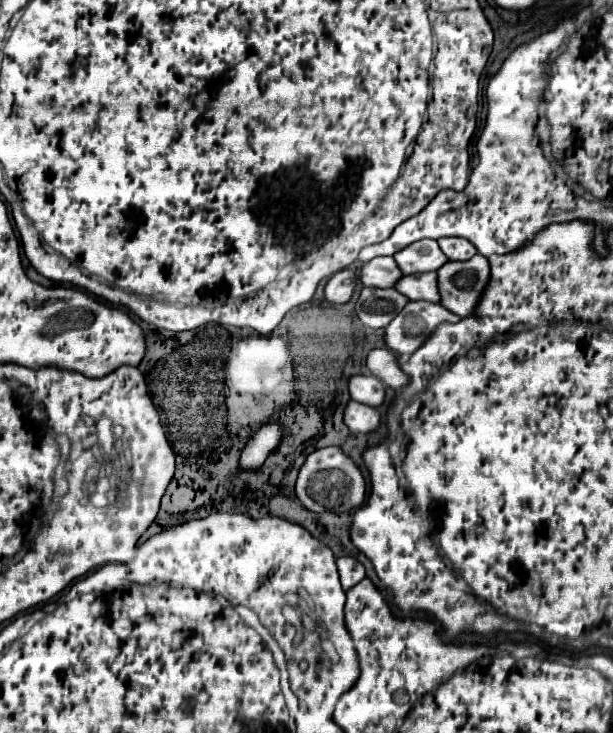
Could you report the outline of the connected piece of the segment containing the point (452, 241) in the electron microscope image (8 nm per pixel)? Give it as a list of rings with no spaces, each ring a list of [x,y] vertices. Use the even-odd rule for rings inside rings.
[[[443,238],[443,240],[439,240],[439,246],[449,260],[463,260],[465,262],[477,254],[473,244],[465,238]]]

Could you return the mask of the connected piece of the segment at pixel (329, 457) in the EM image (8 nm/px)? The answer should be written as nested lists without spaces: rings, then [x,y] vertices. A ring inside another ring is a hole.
[[[337,446],[321,448],[311,452],[303,462],[295,484],[295,494],[301,504],[311,512],[345,512],[363,504],[365,480],[359,466],[349,456],[345,456],[343,450],[339,450]]]

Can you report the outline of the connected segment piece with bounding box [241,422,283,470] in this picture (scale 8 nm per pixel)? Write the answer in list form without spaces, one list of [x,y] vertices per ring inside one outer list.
[[[269,422],[265,426],[261,426],[247,442],[243,454],[241,454],[241,468],[245,470],[253,470],[259,468],[265,458],[269,456],[269,452],[277,450],[279,442],[283,438],[283,428],[277,422]]]

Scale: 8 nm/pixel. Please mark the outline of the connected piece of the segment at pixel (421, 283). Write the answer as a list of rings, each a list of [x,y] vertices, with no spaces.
[[[425,272],[425,274],[409,274],[403,276],[397,284],[395,290],[409,300],[433,300],[439,302],[437,296],[437,274],[435,272]]]

